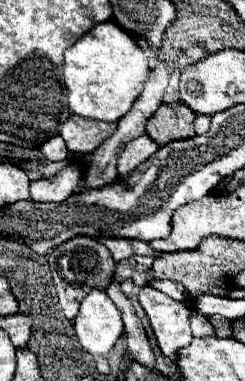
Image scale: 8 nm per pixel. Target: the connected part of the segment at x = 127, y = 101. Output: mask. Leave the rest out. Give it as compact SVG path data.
M107 21L95 25L73 47L65 51L63 77L67 87L67 103L71 113L99 121L119 121L141 95L149 79L147 55L139 41L125 33L117 23Z

